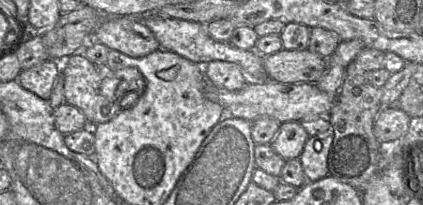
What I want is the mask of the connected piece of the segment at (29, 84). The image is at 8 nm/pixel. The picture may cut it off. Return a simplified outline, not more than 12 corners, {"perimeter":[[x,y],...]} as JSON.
{"perimeter":[[46,60],[22,70],[17,81],[48,100],[60,62]]}

